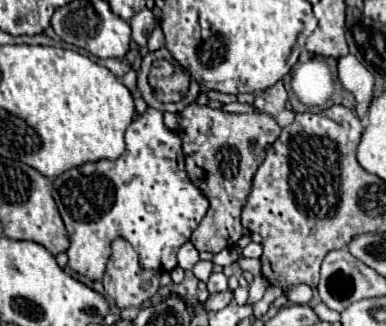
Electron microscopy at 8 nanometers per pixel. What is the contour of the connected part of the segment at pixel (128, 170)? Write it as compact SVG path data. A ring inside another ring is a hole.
M147 109L127 127L127 147L117 161L99 161L73 167L55 179L53 199L59 207L69 233L69 267L89 279L99 279L111 255L111 243L117 237L127 239L139 253L141 267L155 271L173 271L177 267L177 249L189 241L193 229L201 223L209 209L207 197L187 179L181 139L163 125L163 113Z

